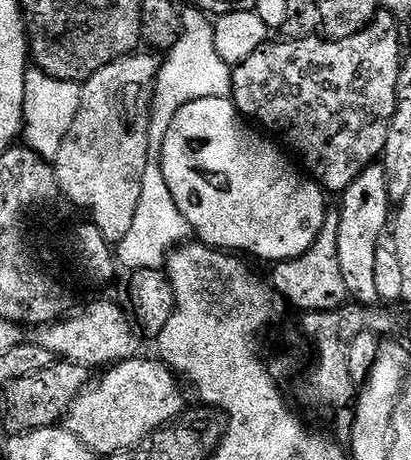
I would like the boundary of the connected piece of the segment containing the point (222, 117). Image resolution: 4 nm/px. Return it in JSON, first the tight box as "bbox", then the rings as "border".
{"bbox":[157,97,329,264],"border":[[[230,97],[193,100],[178,110],[178,112],[175,113],[175,117],[170,119],[166,125],[167,135],[163,138],[163,151],[157,155],[157,161],[163,170],[165,182],[169,184],[169,192],[173,192],[173,200],[177,204],[181,216],[185,216],[185,220],[191,225],[192,231],[197,235],[198,241],[204,242],[207,246],[214,246],[228,252],[242,252],[244,255],[252,254],[255,258],[264,258],[268,264],[283,262],[287,258],[299,258],[315,243],[319,235],[319,230],[325,224],[325,216],[329,209],[329,203],[327,203],[328,195],[314,178],[304,173],[304,171],[292,161],[288,151],[284,149],[282,145],[276,144],[276,146],[274,146],[274,144],[271,143],[274,141],[267,136],[259,138],[260,131],[256,129],[254,125],[248,124],[245,121],[243,115],[239,113],[239,109],[236,108]]]}

